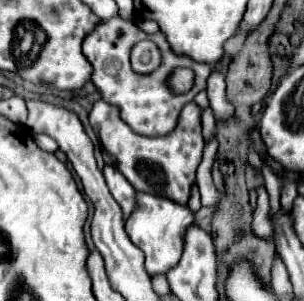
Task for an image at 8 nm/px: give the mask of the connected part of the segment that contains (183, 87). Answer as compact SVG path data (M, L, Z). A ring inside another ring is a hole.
M181 68L181 70L175 70L169 80L171 80L171 82L169 82L171 88L173 88L177 94L183 94L183 92L187 92L187 90L193 86L193 72L187 70L187 68Z

